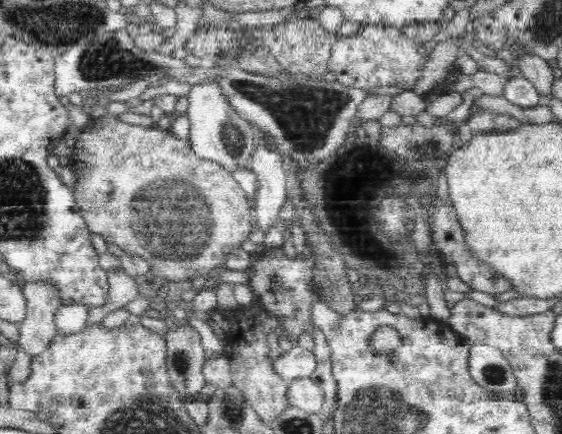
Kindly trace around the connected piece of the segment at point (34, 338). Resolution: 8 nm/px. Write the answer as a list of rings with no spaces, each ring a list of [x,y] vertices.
[[[24,283],[22,289],[26,297],[27,311],[24,320],[17,324],[17,330],[20,333],[18,346],[32,357],[38,353],[42,354],[59,334],[54,316],[61,303],[59,295],[56,294],[55,287],[47,286],[47,283]]]

